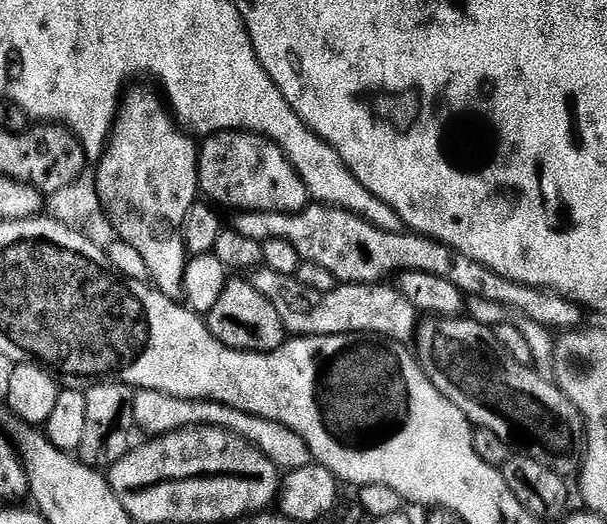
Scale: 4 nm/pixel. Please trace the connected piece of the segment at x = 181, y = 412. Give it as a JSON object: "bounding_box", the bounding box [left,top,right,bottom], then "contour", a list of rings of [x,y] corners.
{"bounding_box":[134,389,312,472],"contour":[[[156,389],[135,390],[134,425],[141,434],[143,431],[146,437],[167,435],[173,431],[182,431],[185,427],[219,427],[248,441],[283,472],[304,469],[312,461],[308,441],[304,441],[304,437],[300,437],[300,433],[288,429],[288,425],[280,425],[276,421],[268,421],[264,417],[244,413],[240,409],[217,403],[211,399],[172,397],[168,393],[160,393]]]}

